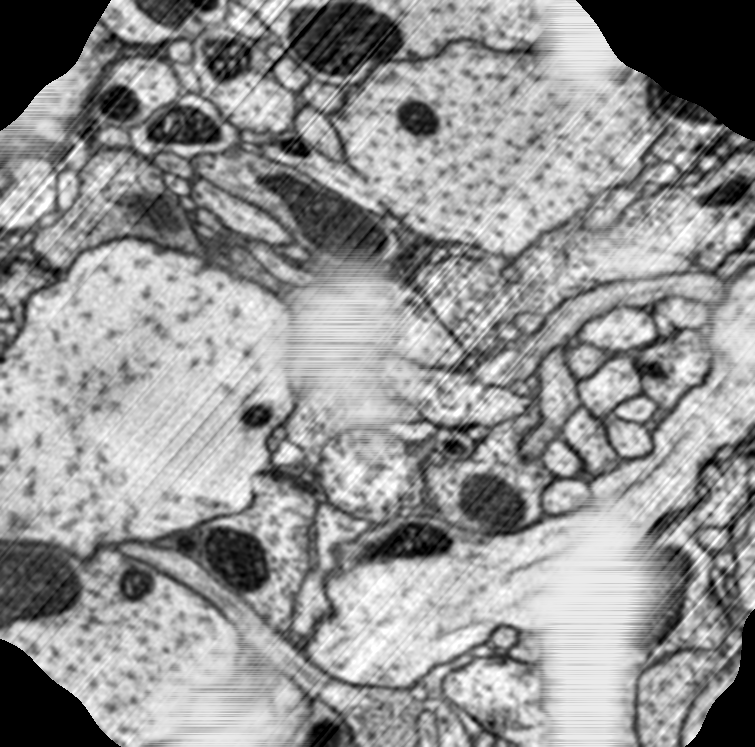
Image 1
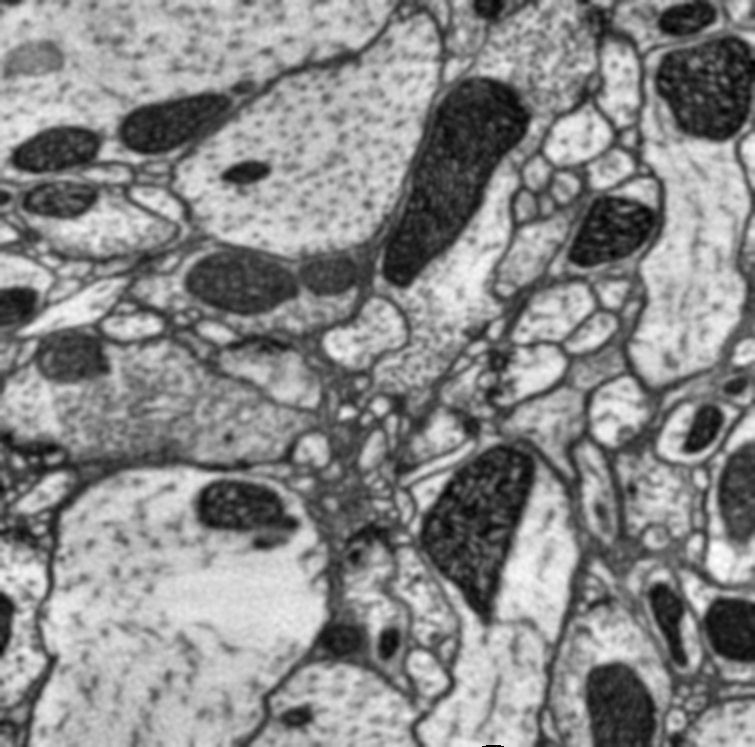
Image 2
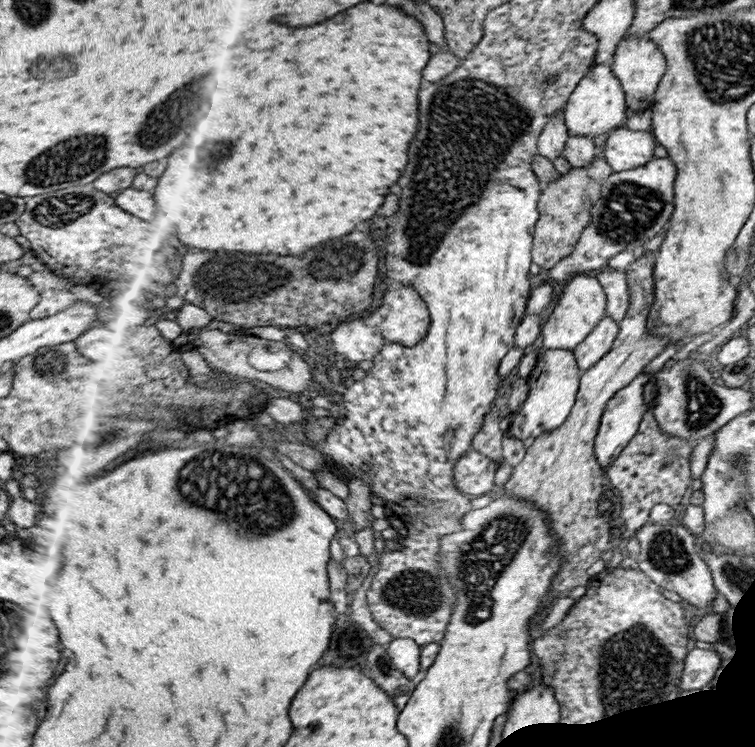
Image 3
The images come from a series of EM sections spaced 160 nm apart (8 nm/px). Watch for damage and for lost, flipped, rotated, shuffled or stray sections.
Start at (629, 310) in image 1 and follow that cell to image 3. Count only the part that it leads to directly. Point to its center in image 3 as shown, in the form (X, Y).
(595, 106)

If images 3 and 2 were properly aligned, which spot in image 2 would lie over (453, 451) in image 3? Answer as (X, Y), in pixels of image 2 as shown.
(435, 414)

